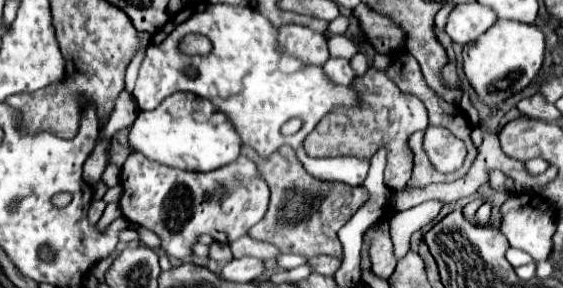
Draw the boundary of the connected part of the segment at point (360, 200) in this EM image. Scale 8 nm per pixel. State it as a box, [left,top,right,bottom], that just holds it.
[241,145,369,259]

